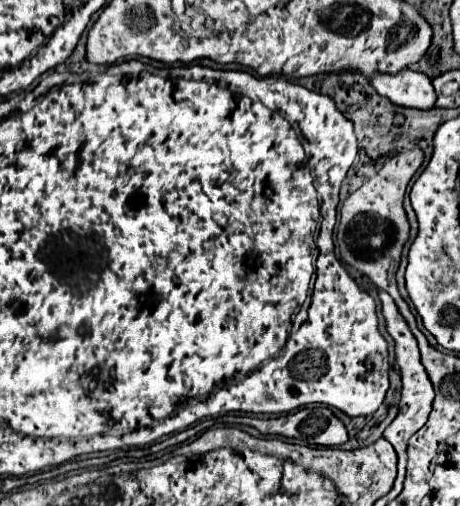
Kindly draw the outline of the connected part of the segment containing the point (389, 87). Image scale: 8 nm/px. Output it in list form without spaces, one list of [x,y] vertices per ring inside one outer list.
[[[404,69],[396,75],[372,75],[370,85],[378,91],[378,95],[388,97],[392,103],[402,107],[416,109],[432,109],[436,95],[430,83],[430,77],[412,69]]]

